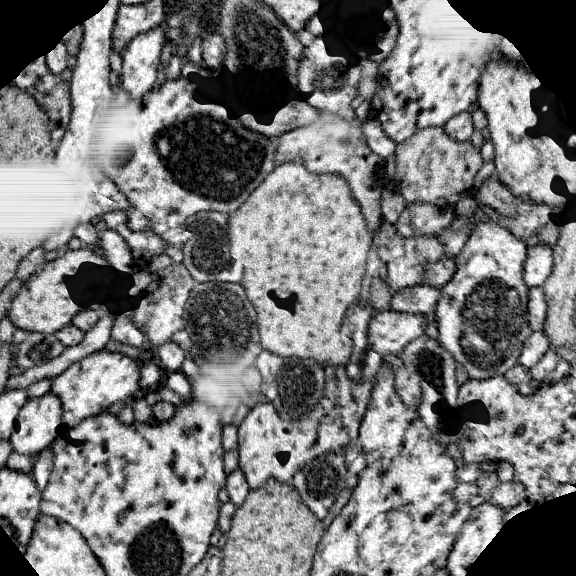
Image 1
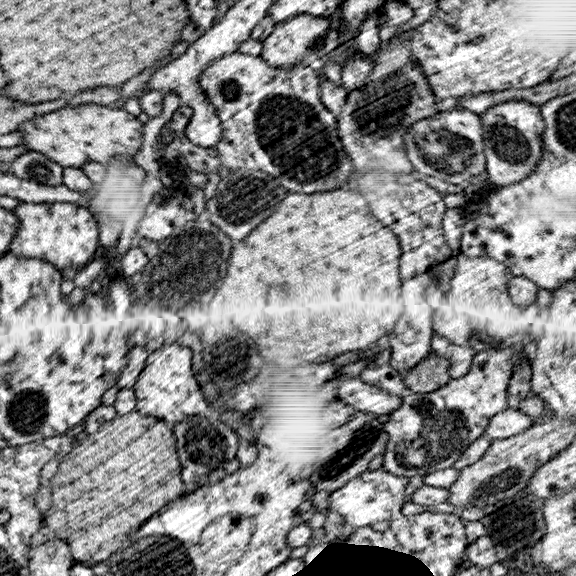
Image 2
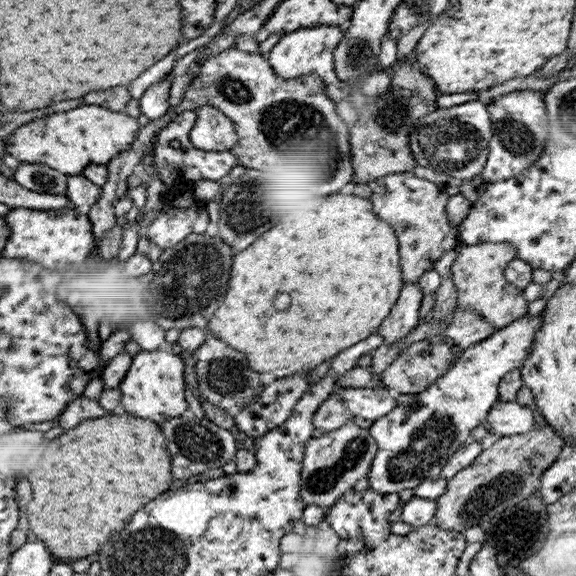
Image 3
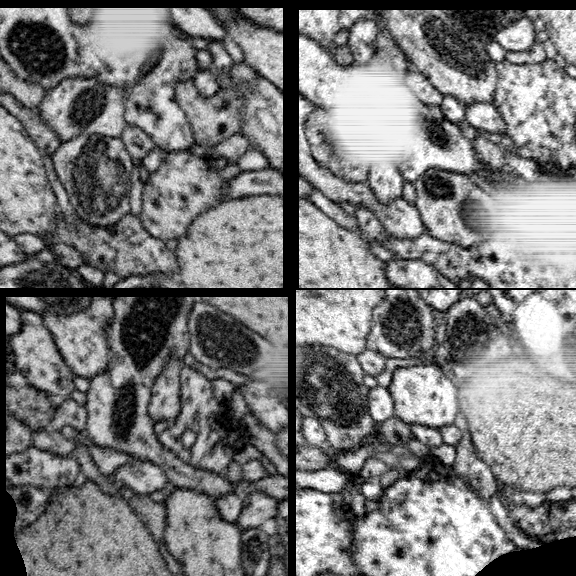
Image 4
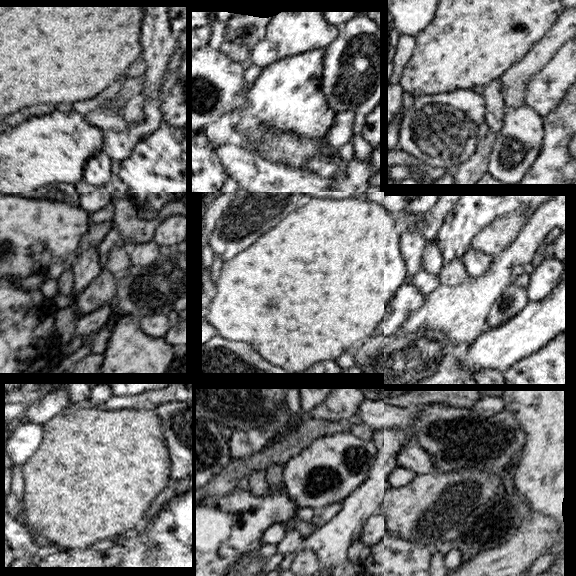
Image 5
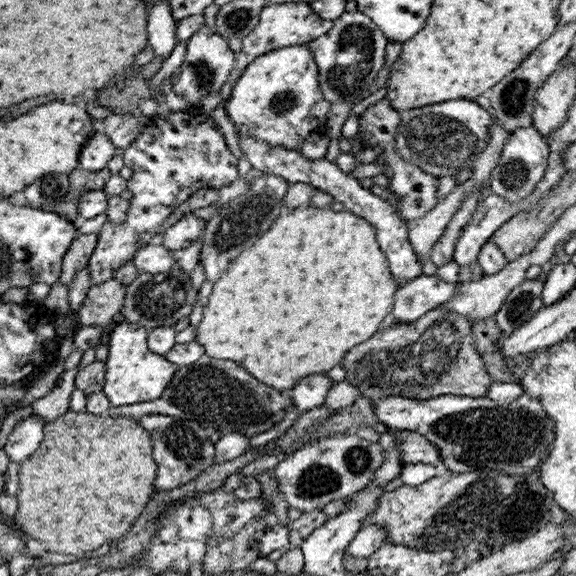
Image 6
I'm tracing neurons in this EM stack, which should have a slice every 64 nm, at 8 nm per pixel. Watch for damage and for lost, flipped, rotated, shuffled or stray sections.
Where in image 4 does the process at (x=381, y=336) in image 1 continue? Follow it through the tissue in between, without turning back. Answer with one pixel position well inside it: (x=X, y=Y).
(x=386, y=179)

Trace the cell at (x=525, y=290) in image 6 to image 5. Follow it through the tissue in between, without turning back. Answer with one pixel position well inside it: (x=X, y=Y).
(x=511, y=302)

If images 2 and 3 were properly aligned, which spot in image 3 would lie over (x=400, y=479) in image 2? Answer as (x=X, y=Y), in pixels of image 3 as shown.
(x=393, y=494)

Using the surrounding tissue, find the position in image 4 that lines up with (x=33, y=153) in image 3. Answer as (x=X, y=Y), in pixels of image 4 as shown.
(x=228, y=572)

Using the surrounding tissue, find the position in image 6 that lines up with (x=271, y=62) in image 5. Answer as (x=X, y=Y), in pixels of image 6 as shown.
(x=267, y=49)

